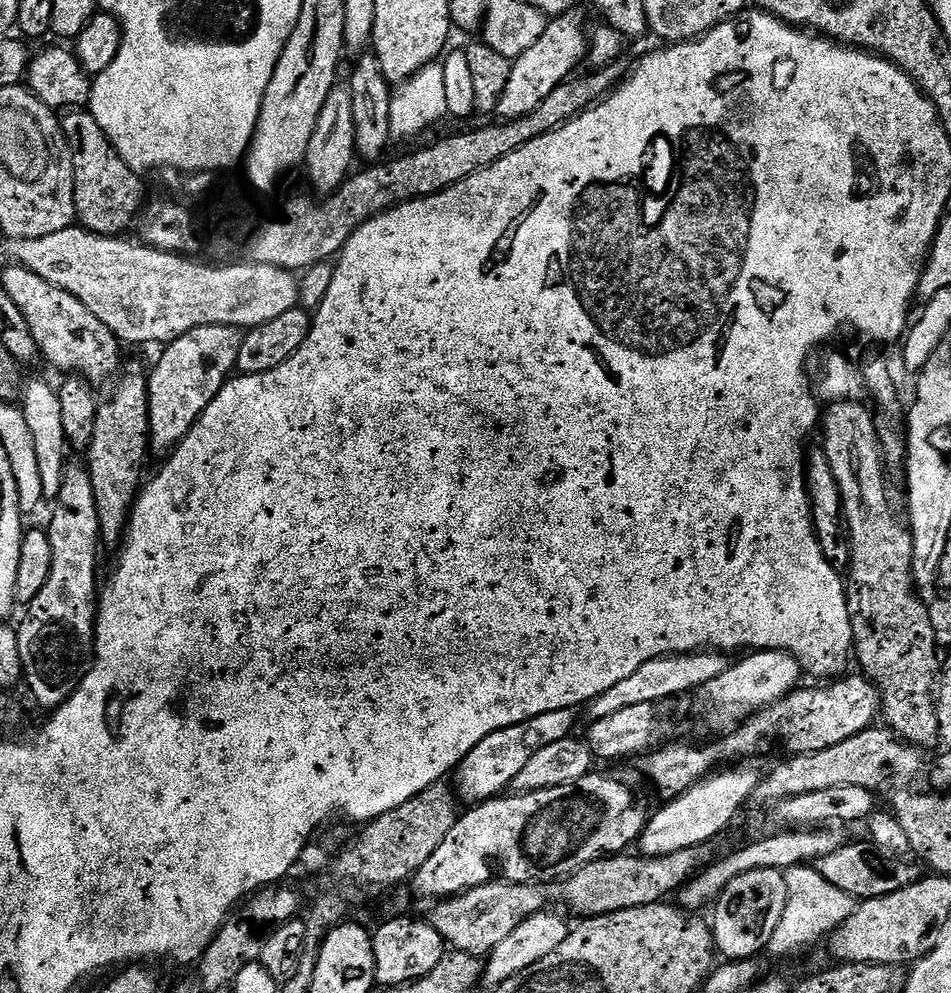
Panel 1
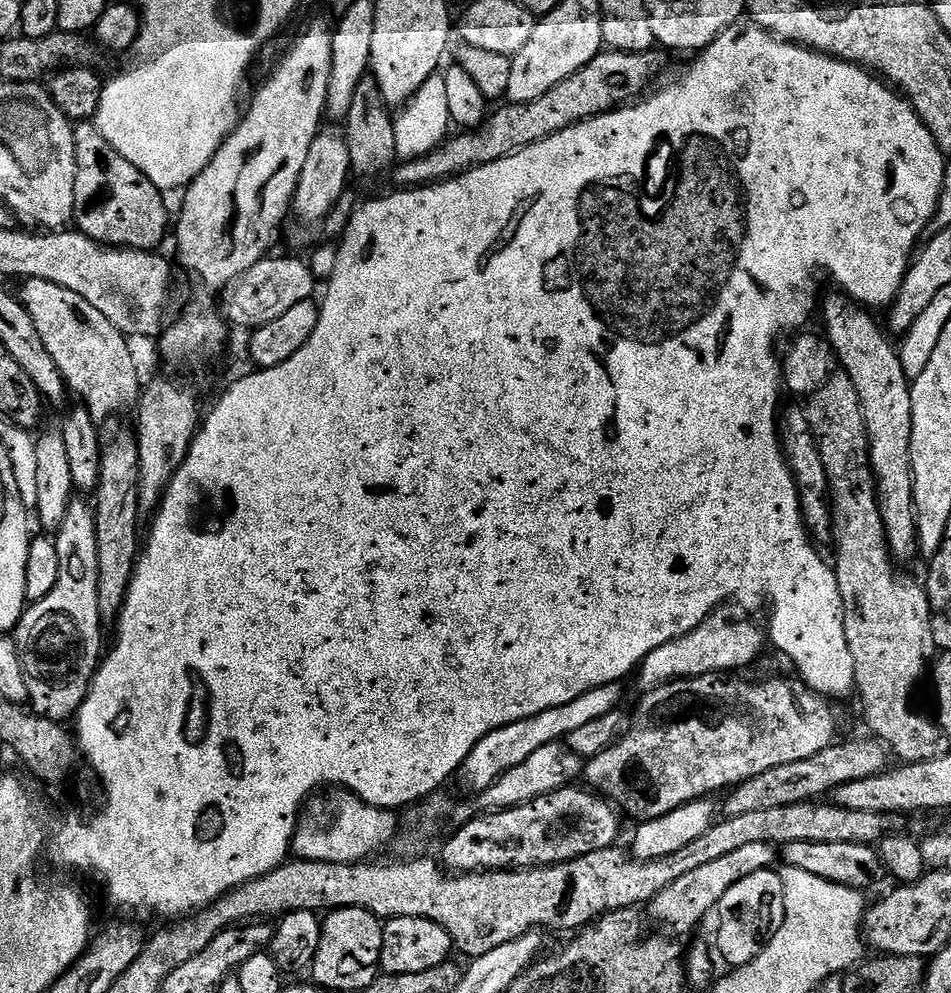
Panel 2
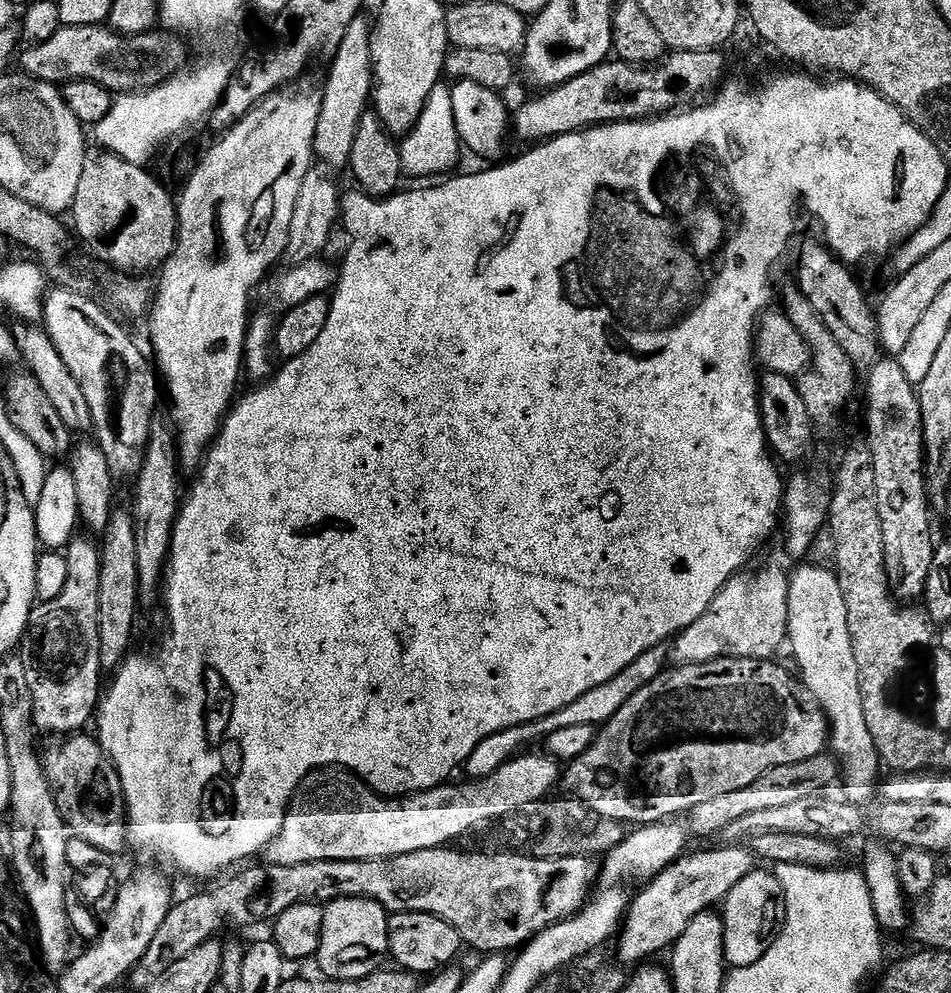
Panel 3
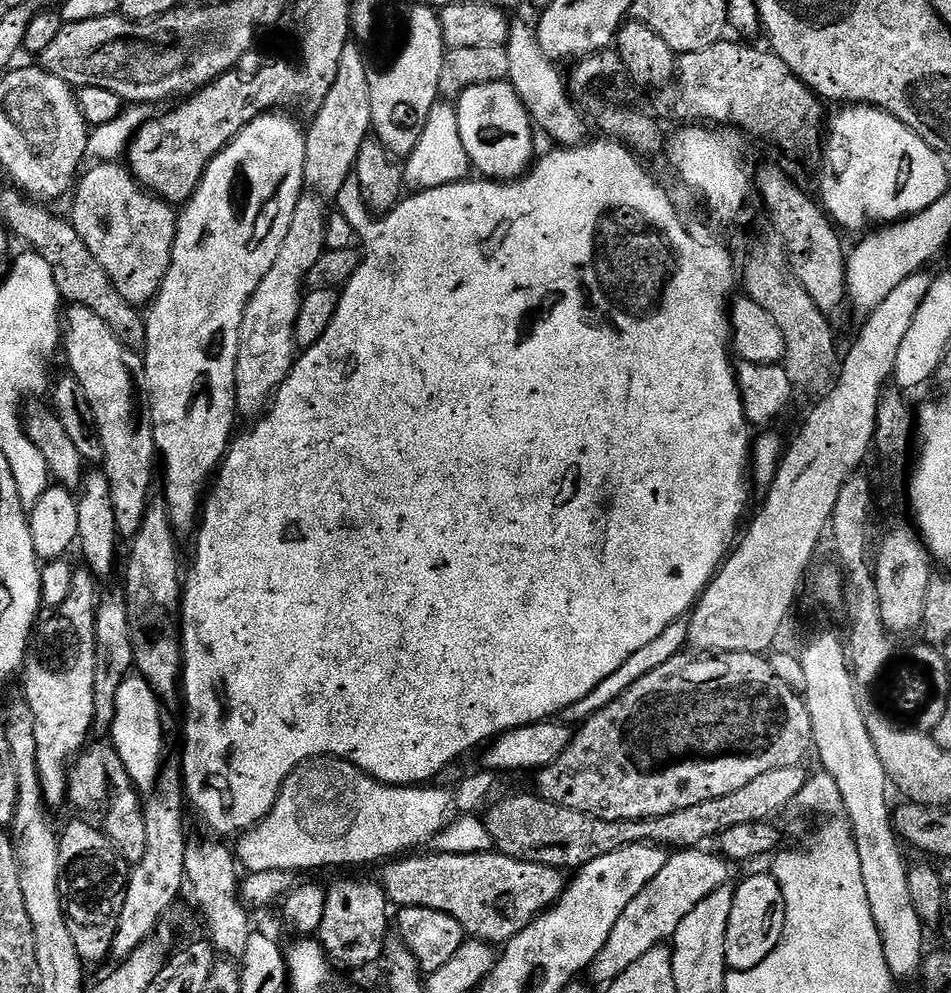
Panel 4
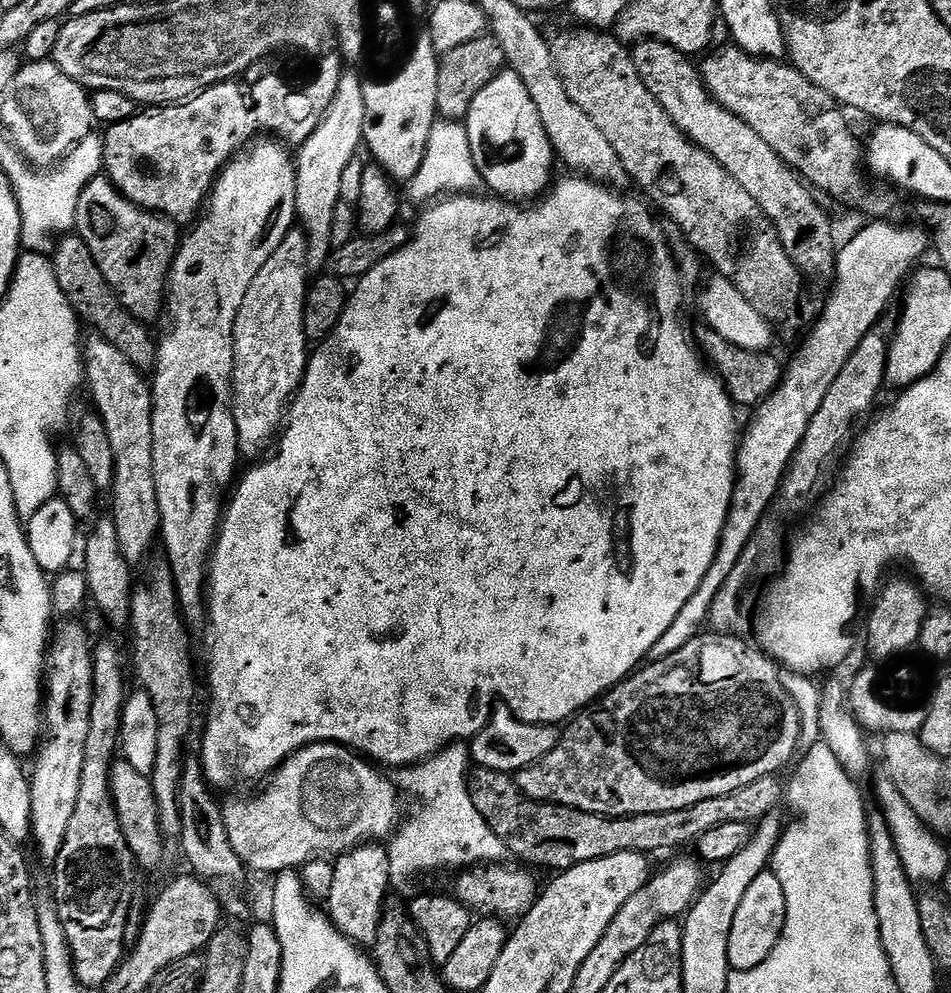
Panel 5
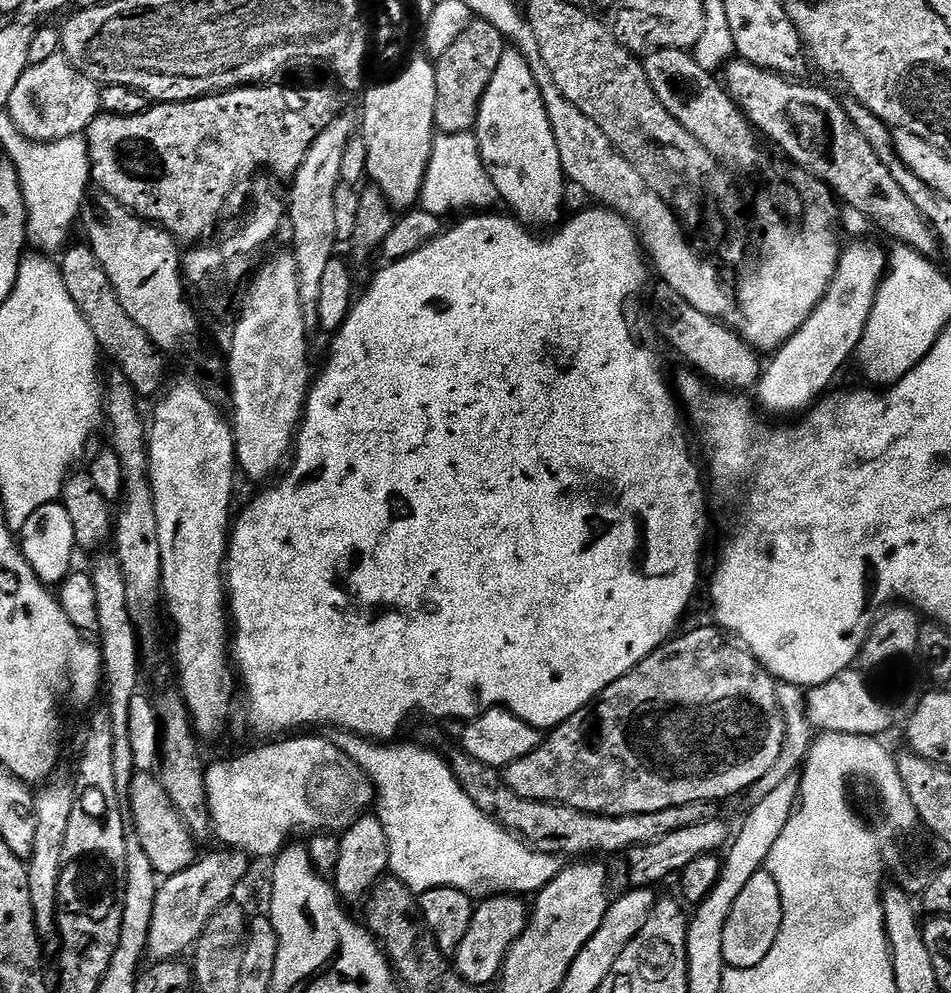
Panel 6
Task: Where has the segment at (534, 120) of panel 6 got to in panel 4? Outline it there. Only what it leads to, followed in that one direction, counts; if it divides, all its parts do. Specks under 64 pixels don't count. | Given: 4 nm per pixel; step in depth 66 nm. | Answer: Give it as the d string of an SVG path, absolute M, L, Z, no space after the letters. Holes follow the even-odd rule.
M499 80L498 82L490 82L489 84L483 84L482 86L470 86L467 90L463 92L462 95L455 101L454 107L456 113L458 114L458 134L462 134L462 146L466 146L466 154L468 155L469 165L473 169L476 168L481 177L490 179L490 180L503 180L505 182L517 179L524 175L529 168L532 167L534 163L534 155L532 156L532 151L535 150L536 144L532 141L532 132L534 133L532 117L529 116L526 106L518 98L518 94L512 89L512 85L508 83L507 80Z

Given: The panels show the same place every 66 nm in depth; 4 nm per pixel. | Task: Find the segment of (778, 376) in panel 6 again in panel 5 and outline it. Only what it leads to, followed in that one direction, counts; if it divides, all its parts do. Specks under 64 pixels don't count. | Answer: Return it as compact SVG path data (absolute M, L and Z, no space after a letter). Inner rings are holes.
M868 222L861 232L854 233L845 244L843 241L842 247L837 251L836 270L831 281L832 293L829 294L812 333L805 338L796 357L789 364L787 361L779 388L775 388L751 413L753 416L748 424L748 433L745 436L743 433L739 441L736 453L738 475L736 484L732 487L732 501L728 507L728 517L720 535L718 550L714 554L714 562L710 562L710 570L706 570L706 578L702 578L698 590L694 590L692 597L686 601L686 606L678 610L678 618L670 622L670 630L666 630L666 634L662 634L658 642L654 642L650 653L652 660L670 658L670 654L682 650L686 642L701 635L703 628L700 627L705 627L707 623L708 611L712 608L714 598L742 558L746 546L760 527L760 521L769 515L768 507L781 491L788 465L791 464L814 414L818 414L818 406L822 406L826 390L834 386L834 378L842 374L842 366L846 366L850 354L854 354L854 350L858 348L858 342L862 342L862 338L866 338L866 334L885 319L884 311L895 298L896 291L898 296L909 274L921 263L919 260L930 252L930 236L923 227L903 228L896 223Z

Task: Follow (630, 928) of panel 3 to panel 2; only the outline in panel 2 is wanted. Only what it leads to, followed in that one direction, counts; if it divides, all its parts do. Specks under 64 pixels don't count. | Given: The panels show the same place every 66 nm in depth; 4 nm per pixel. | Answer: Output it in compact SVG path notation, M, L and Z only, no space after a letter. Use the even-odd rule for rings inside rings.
M750 842L739 850L725 854L723 858L717 858L716 861L692 871L691 874L682 874L678 882L666 886L666 890L662 890L662 894L658 894L651 902L652 916L656 920L664 920L669 933L677 932L672 934L677 937L684 936L687 932L694 931L711 912L713 915L719 909L722 894L726 894L726 890L730 890L734 882L750 878L750 874L769 871L775 865L772 864L775 860L778 860L778 852L773 845L766 842Z

